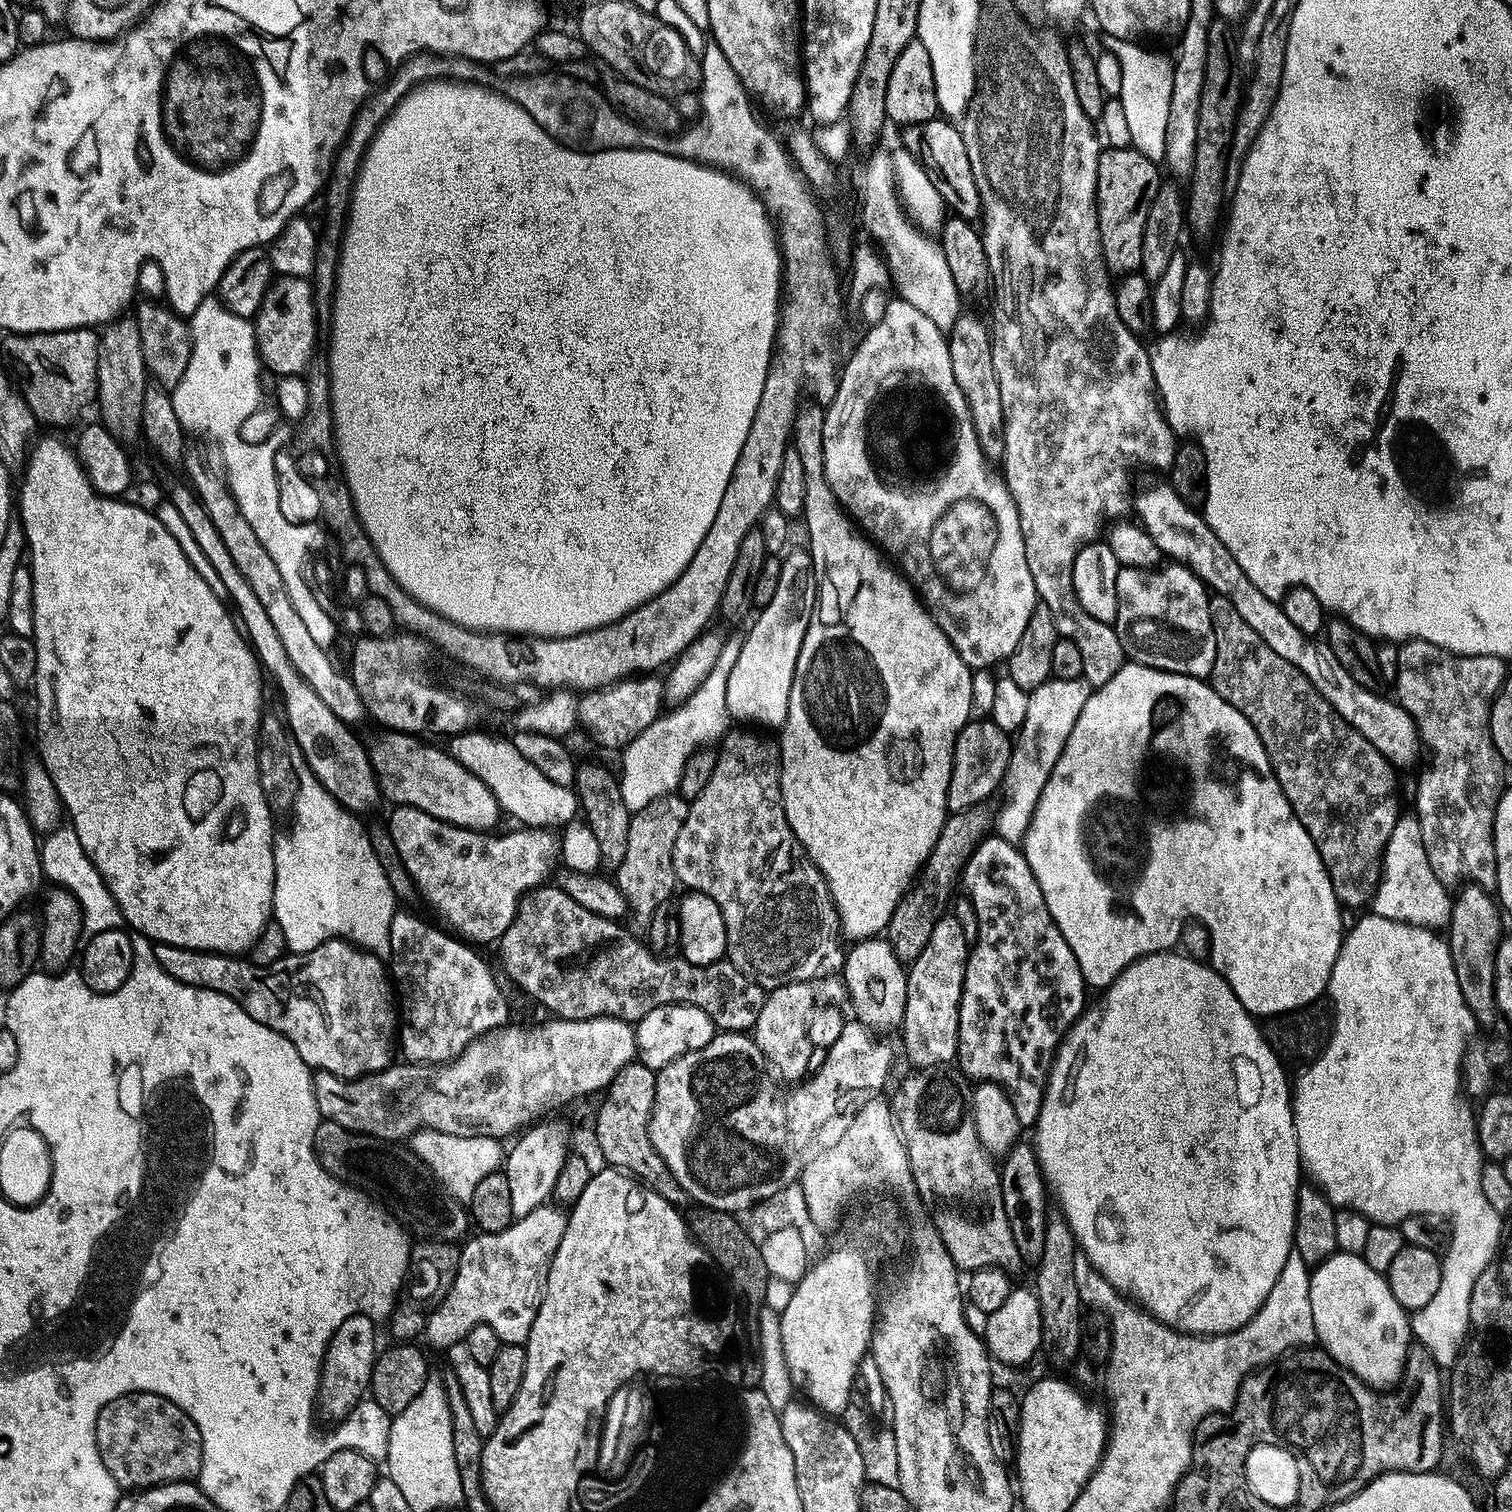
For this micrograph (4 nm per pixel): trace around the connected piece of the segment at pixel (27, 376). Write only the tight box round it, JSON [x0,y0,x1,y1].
[3,329,100,428]

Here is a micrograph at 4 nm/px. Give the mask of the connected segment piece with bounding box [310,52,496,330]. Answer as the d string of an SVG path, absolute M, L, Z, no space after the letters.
M417 52L414 56L409 56L407 60L399 65L400 68L392 76L392 81L385 88L380 88L371 93L361 104L360 109L356 112L356 117L352 120L352 125L348 131L348 137L344 139L340 146L339 152L336 153L336 160L332 164L332 171L326 185L326 196L328 192L328 221L324 224L324 232L319 233L318 243L316 245L316 261L314 262L314 270L310 277L312 282L312 293L314 294L314 306L316 307L316 326L320 330L331 329L332 326L332 302L336 295L336 272L340 268L340 246L344 242L344 226L348 219L348 206L352 202L352 188L356 185L356 175L360 173L360 163L364 161L364 153L372 144L372 140L376 137L376 132L381 124L387 120L390 113L396 109L396 105L412 91L413 88L419 88L421 84L427 84L429 81L441 78L451 78L461 82L476 81L485 86L495 85L496 76L492 73L493 69L489 65L481 64L478 60L471 60L465 56L446 56L438 52Z

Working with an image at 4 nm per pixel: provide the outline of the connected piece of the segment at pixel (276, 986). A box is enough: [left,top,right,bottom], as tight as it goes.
[152,939,398,1080]

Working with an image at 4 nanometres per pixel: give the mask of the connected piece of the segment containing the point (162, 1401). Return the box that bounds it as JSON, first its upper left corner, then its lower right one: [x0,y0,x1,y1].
[96,1390,204,1490]

